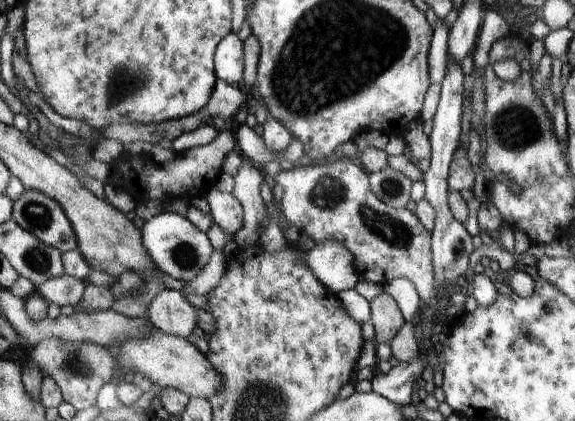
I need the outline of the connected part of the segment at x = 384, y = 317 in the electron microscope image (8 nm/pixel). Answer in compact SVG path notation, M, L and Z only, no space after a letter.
M382 292L370 304L371 321L375 329L374 342L389 344L405 322L398 306L389 293Z

